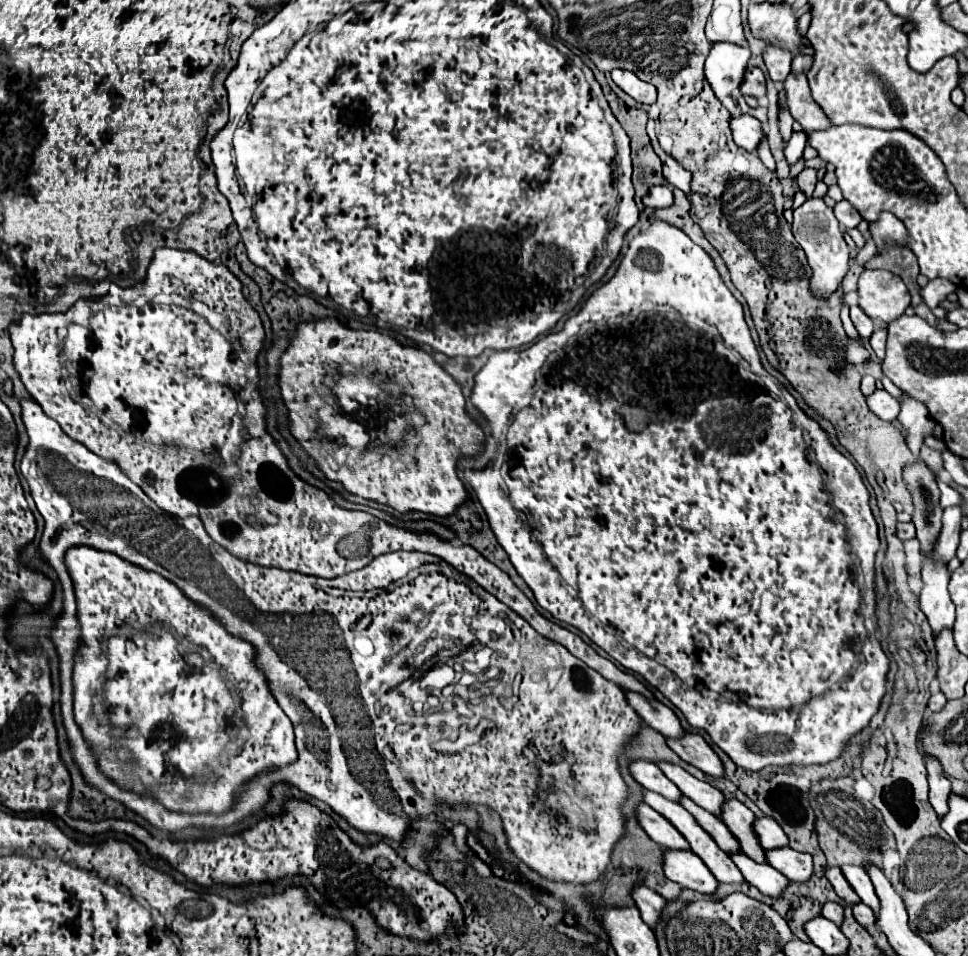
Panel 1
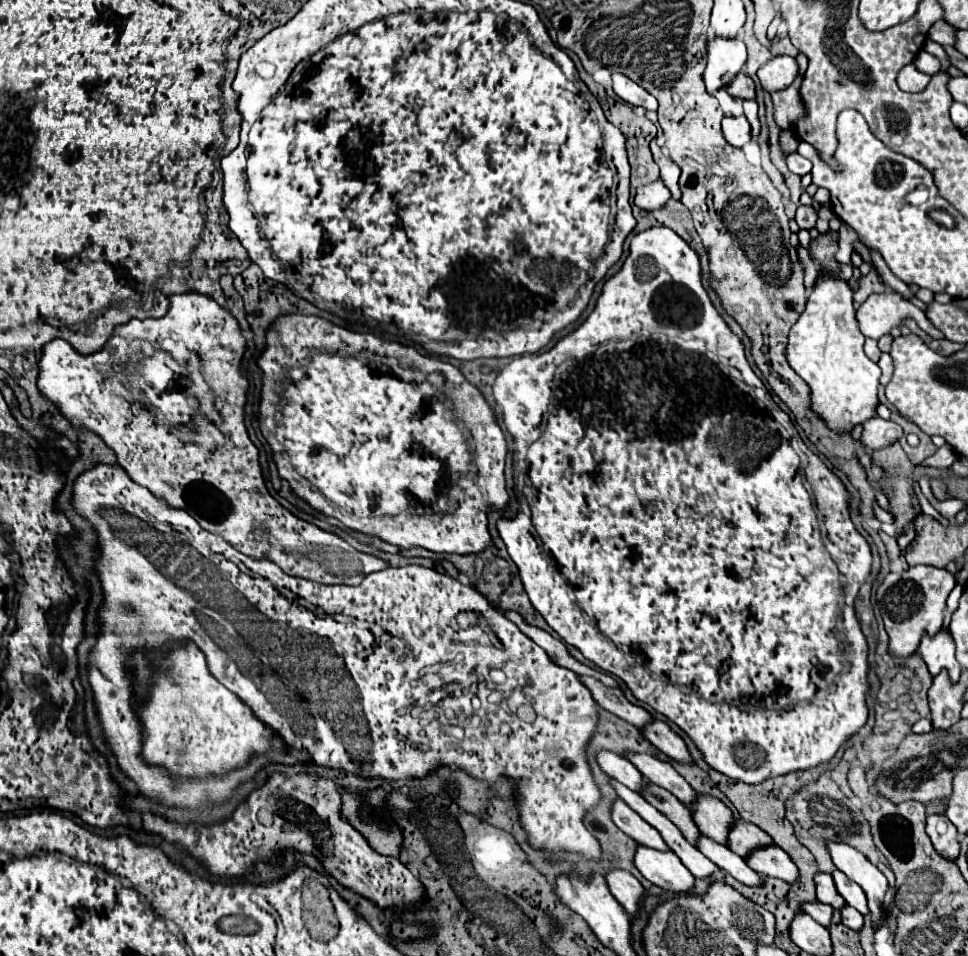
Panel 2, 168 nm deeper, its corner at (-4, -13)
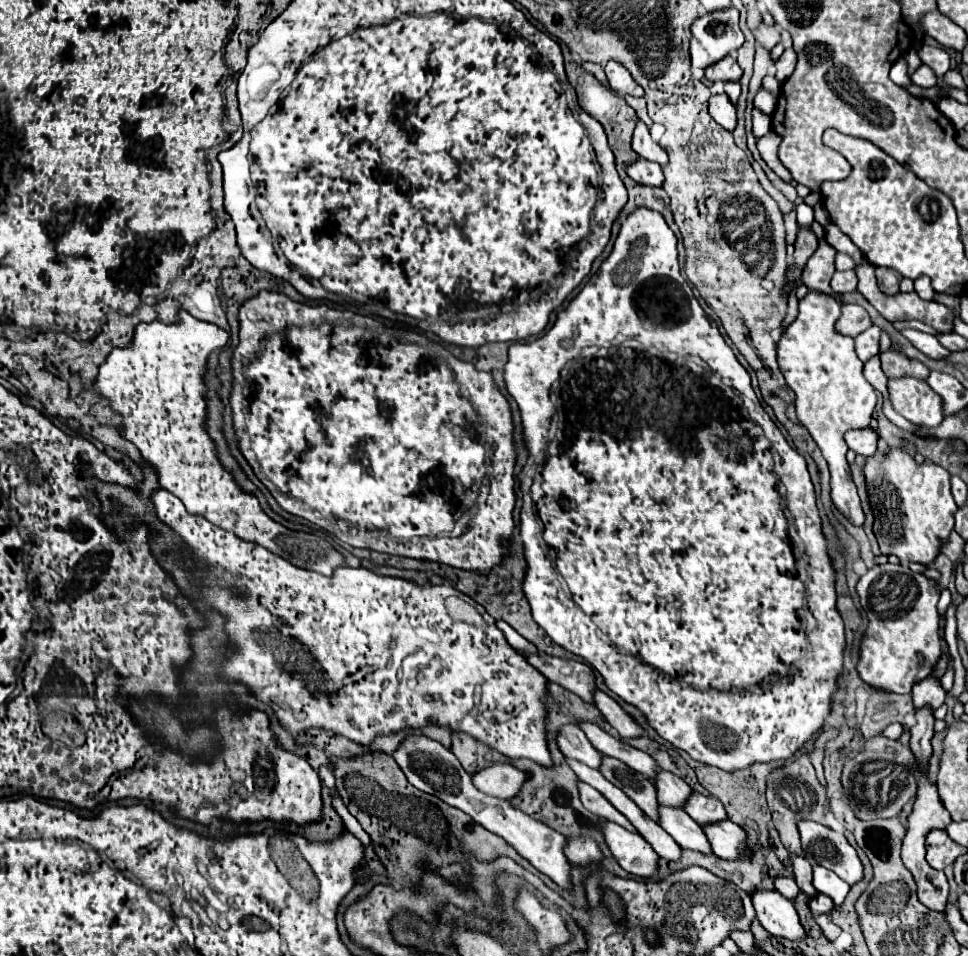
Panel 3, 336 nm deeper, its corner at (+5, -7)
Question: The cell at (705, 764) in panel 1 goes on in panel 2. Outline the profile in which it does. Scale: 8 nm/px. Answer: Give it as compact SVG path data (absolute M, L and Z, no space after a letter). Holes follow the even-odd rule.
M652 720L640 732L648 742L652 742L652 746L656 746L660 752L668 754L670 758L674 758L678 762L692 762L684 740L678 734L674 734L666 722Z

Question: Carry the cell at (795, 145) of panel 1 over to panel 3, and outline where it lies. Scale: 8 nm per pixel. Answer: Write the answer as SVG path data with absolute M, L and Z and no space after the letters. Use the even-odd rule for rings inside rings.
M801 202L801 204L795 206L795 212L797 212L797 220L799 220L801 226L811 226L813 224L813 208L811 206Z

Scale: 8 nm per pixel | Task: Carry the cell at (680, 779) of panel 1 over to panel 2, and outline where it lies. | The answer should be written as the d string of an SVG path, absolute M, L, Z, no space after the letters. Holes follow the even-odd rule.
M626 754L628 760L638 768L642 776L646 776L650 782L666 788L672 792L680 802L690 804L694 802L696 792L690 788L690 784L674 770L670 762L662 762L650 754Z

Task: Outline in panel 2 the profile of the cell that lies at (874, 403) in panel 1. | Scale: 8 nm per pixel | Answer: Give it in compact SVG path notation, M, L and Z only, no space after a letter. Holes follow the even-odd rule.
M880 416L868 420L864 426L862 426L862 434L860 434L860 442L876 452L876 450L882 450L882 448L888 448L890 444L894 444L898 438L902 436L902 428L892 422L892 420L882 420Z

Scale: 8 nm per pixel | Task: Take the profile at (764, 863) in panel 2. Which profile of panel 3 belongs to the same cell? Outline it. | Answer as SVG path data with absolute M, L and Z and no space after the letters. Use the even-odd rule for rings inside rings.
M725 820L721 824L709 824L703 830L709 836L709 844L715 856L723 860L739 860L741 856L749 854L747 832L739 824Z

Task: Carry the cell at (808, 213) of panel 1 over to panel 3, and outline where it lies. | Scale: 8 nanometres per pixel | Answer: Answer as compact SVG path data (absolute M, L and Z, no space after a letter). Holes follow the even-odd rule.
M811 290L805 298L799 300L797 318L785 328L777 342L777 362L787 380L787 386L795 392L799 422L809 430L829 464L831 498L835 506L845 516L849 516L853 524L863 524L865 512L851 480L851 470L845 458L849 448L843 436L847 430L869 426L877 398L873 386L863 376L863 362L857 358L855 340L835 330L839 316L841 304L833 296Z

